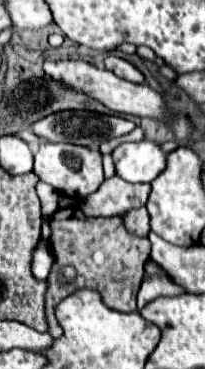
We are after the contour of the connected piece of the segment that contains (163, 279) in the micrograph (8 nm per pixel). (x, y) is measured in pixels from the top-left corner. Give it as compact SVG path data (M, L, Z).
M160 272L152 278L143 279L138 292L138 308L144 308L156 296L176 296L176 294L184 294L184 290L178 284L174 284L166 272Z

